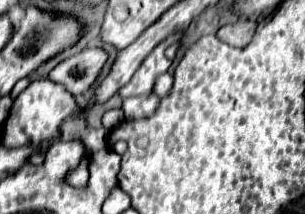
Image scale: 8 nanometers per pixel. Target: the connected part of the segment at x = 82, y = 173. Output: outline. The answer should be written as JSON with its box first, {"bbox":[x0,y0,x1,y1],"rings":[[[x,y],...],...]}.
{"bbox":[67,150,89,186],"rings":[[[87,150],[87,154],[85,154],[85,158],[83,158],[83,162],[67,176],[67,182],[71,184],[71,186],[87,186],[87,180],[89,180],[89,150]]]}

